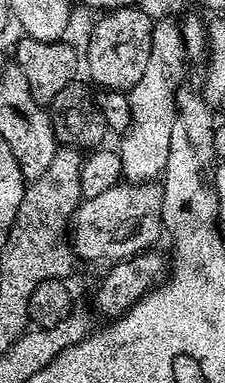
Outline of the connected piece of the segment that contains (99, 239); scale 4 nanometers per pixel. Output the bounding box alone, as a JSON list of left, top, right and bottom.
[68,182,164,262]

